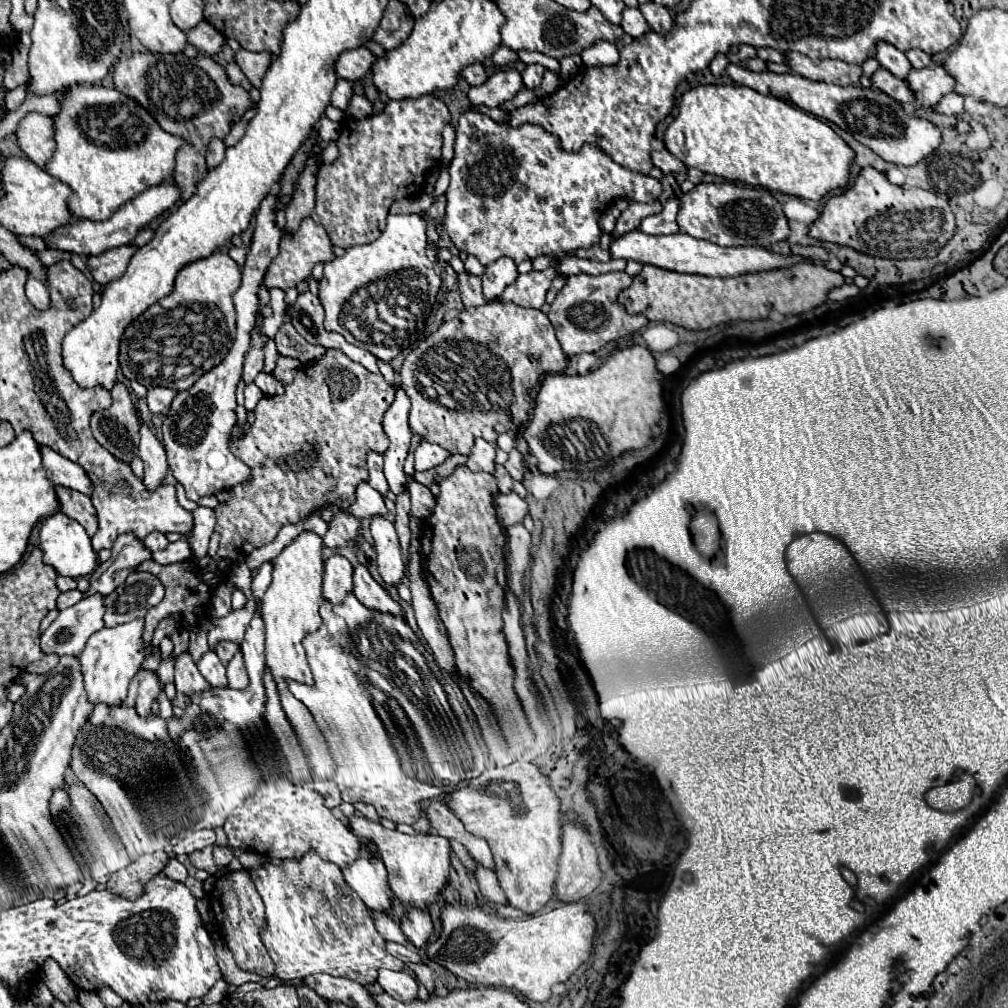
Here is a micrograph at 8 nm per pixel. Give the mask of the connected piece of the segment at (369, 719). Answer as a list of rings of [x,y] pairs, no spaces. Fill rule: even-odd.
[[[349,593],[345,603],[341,605],[331,605],[329,601],[325,601],[321,605],[321,617],[323,617],[323,625],[315,633],[303,639],[303,647],[307,651],[307,661],[313,671],[315,685],[309,687],[303,683],[289,681],[289,689],[313,713],[319,729],[323,731],[327,739],[331,755],[339,765],[333,781],[339,785],[343,801],[369,803],[377,809],[379,817],[391,819],[395,823],[413,825],[423,813],[421,803],[443,797],[453,787],[453,775],[455,775],[455,783],[459,783],[463,775],[455,759],[451,757],[445,759],[447,755],[443,753],[447,753],[447,743],[443,739],[435,739],[435,731],[433,731],[435,723],[431,721],[433,699],[427,687],[427,677],[423,677],[421,669],[415,665],[415,659],[419,657],[405,655],[399,647],[399,643],[413,643],[415,651],[421,655],[421,659],[425,659],[423,657],[425,649],[421,651],[419,647],[421,639],[411,631],[411,627],[407,625],[403,617],[393,617],[393,615],[385,615],[379,611],[371,611],[365,605],[361,605],[353,593]],[[367,685],[379,689],[385,697],[397,703],[397,707],[391,707],[385,713],[385,719],[373,707]]]

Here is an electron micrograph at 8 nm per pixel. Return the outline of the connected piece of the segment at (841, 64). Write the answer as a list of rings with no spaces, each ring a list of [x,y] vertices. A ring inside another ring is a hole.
[[[787,53],[789,65],[797,75],[811,77],[813,81],[825,81],[833,85],[857,85],[863,71],[861,65],[851,65],[839,59],[809,59],[803,53]]]

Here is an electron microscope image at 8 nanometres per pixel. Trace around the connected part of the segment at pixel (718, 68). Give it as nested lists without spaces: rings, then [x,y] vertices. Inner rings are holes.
[[[719,53],[709,65],[709,70],[714,76],[720,76],[727,67],[729,60],[725,54]]]

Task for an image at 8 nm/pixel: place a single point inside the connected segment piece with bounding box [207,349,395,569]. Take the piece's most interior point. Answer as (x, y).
(306, 450)

